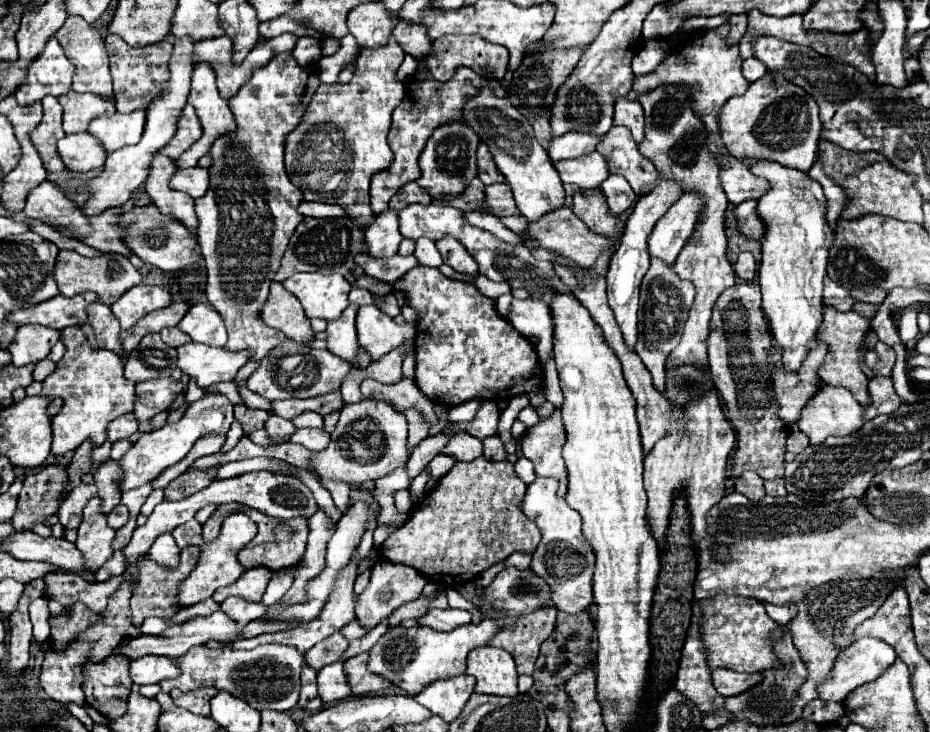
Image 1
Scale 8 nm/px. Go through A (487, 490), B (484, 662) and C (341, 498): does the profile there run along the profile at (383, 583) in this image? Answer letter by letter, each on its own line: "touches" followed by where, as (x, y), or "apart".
A: touches (408, 566)
B: apart
C: apart

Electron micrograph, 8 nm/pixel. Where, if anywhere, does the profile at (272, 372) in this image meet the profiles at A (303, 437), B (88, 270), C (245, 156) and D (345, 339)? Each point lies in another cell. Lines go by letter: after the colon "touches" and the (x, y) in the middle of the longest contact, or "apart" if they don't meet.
A: apart
B: apart
C: touches (272, 349)
D: touches (339, 357)

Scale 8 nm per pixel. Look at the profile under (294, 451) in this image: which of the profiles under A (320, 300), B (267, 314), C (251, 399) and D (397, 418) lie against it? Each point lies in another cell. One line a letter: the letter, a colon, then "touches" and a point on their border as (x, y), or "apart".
A: apart
B: apart
C: apart
D: touches (308, 459)

